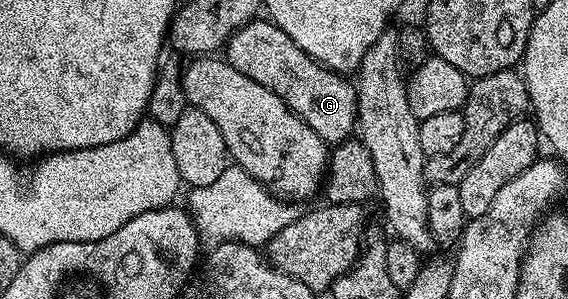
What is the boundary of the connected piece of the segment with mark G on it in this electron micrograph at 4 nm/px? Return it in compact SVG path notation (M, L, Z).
M270 19L250 20L233 33L225 45L225 59L241 70L241 74L273 90L273 94L277 94L277 98L281 98L281 102L285 102L285 106L289 106L289 110L301 117L328 145L342 144L356 131L359 103L355 84L305 54L305 50L301 50L301 46L297 46L297 42Z

